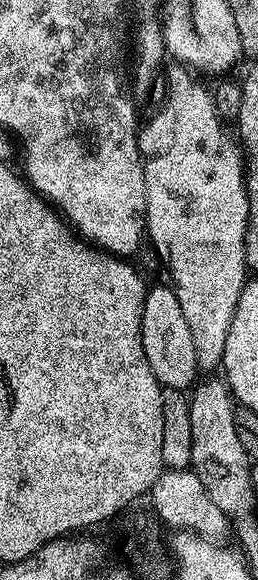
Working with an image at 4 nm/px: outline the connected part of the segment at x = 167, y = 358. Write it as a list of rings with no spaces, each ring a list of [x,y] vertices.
[[[148,286],[147,296],[143,302],[141,313],[141,345],[145,349],[145,358],[149,361],[149,369],[153,369],[153,377],[157,377],[160,387],[172,387],[178,391],[186,392],[196,386],[195,378],[201,375],[197,365],[197,349],[193,349],[193,336],[189,334],[189,325],[185,321],[185,313],[181,313],[181,301],[177,301],[174,286],[167,287]]]

